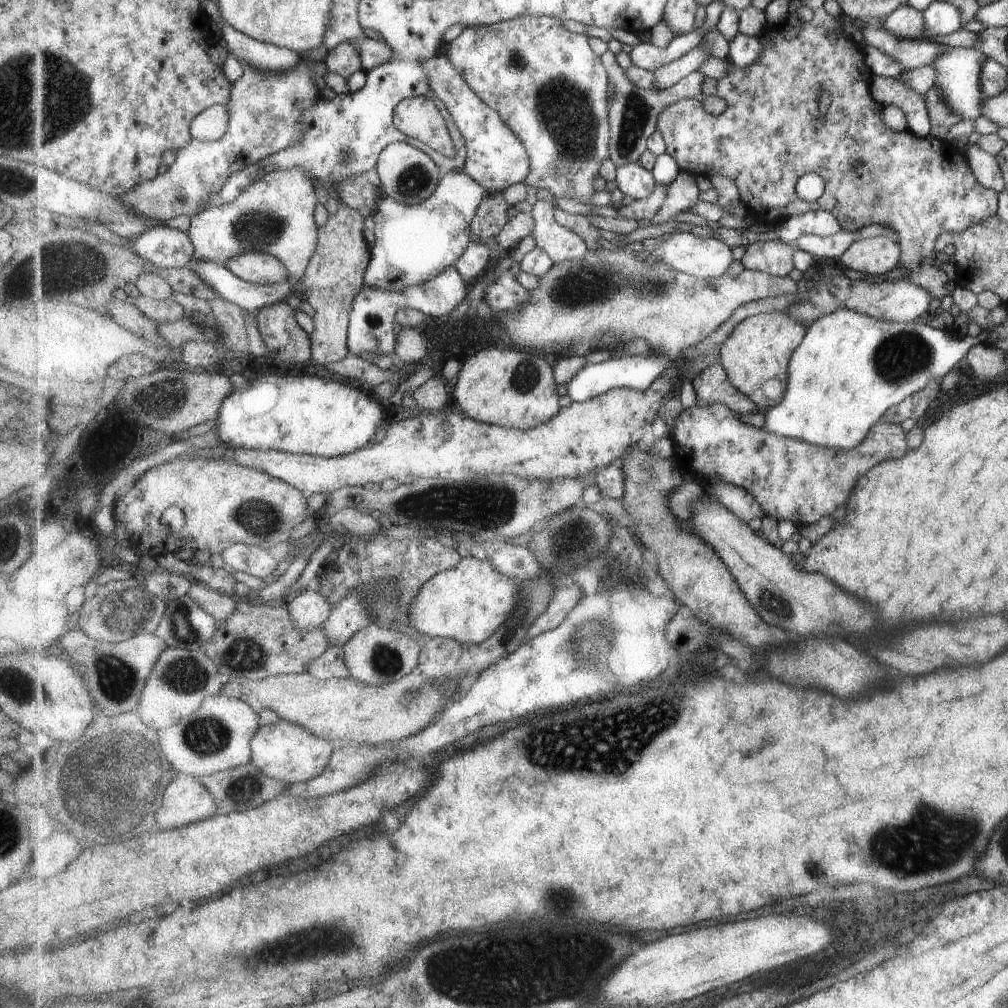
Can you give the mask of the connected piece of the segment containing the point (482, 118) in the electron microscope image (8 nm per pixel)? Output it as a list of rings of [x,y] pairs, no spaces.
[[[447,53],[433,56],[431,60],[425,60],[421,64],[429,78],[432,92],[445,102],[455,124],[465,138],[468,160],[464,172],[473,180],[477,180],[477,183],[481,184],[487,192],[503,192],[509,186],[523,183],[523,180],[529,176],[531,158],[527,154],[525,144],[507,126],[507,122],[503,122],[503,118],[497,114],[497,111],[475,94],[469,82],[453,66]]]

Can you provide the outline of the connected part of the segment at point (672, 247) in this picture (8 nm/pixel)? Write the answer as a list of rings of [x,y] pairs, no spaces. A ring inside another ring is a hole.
[[[673,232],[667,234],[665,240],[660,240],[651,251],[646,251],[645,255],[651,254],[656,260],[663,260],[665,264],[673,266],[675,270],[683,273],[689,273],[699,278],[716,278],[724,276],[733,264],[733,248],[725,239],[700,238],[689,232]]]

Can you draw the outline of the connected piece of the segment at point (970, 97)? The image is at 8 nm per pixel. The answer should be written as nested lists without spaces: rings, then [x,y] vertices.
[[[951,47],[939,54],[929,66],[935,70],[933,86],[937,88],[938,99],[945,106],[945,110],[955,119],[971,120],[979,117],[979,110],[983,104],[984,95],[979,92],[979,72],[981,64],[986,58],[981,52],[968,47]]]

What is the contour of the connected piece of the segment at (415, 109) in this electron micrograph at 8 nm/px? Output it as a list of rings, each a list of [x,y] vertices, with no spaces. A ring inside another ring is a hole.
[[[427,96],[403,100],[395,112],[396,128],[407,136],[426,143],[439,154],[455,158],[457,146],[437,103]]]

